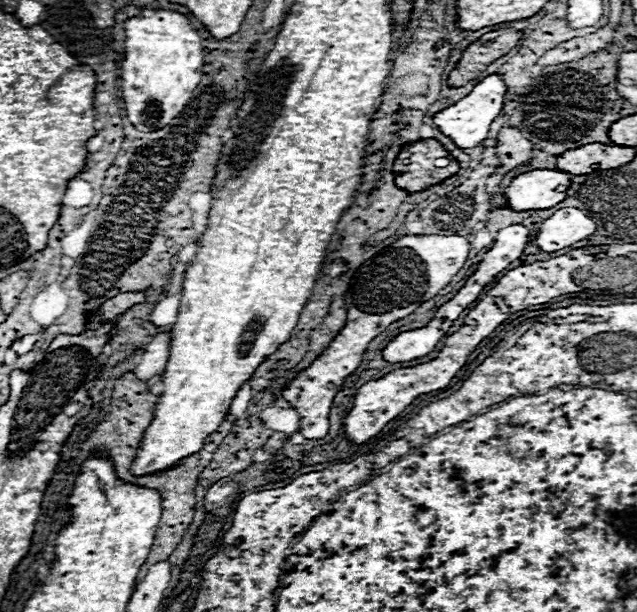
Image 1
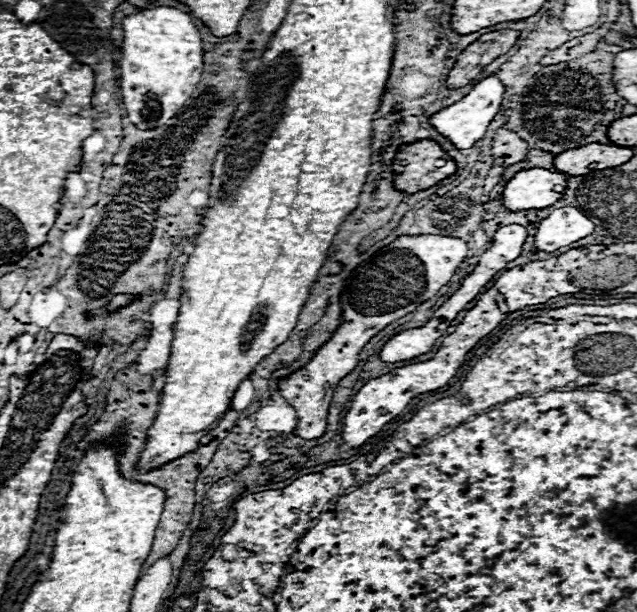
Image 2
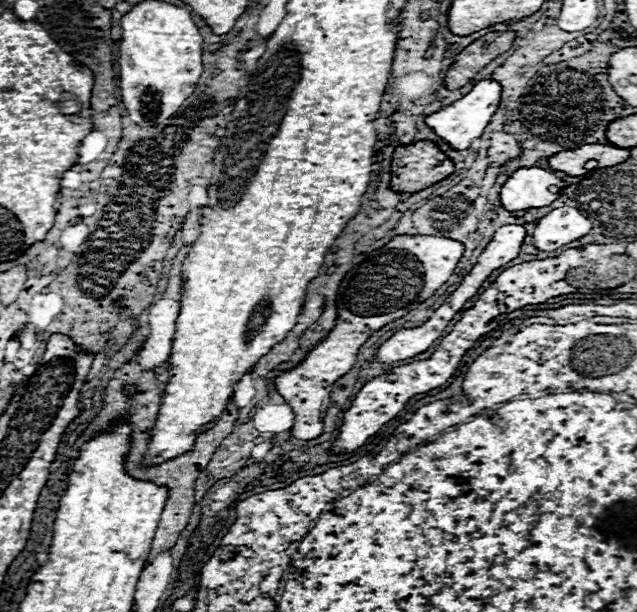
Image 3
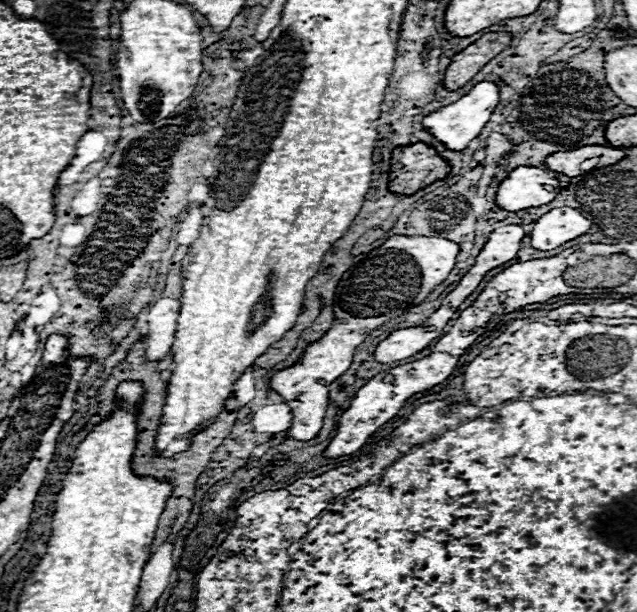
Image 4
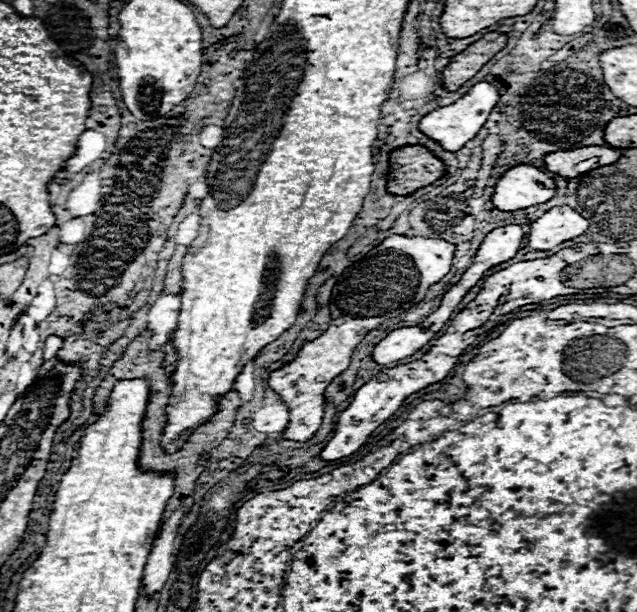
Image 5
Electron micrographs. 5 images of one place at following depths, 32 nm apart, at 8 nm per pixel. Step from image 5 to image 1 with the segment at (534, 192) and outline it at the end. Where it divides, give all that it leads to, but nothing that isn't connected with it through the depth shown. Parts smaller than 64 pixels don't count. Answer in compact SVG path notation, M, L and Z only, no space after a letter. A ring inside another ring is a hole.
M542 168L518 174L506 188L504 196L508 200L508 206L516 212L546 210L566 198L568 186L570 174Z

